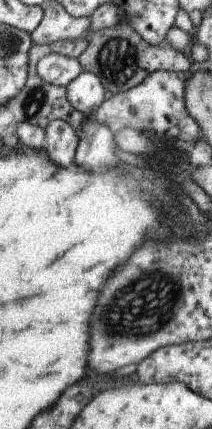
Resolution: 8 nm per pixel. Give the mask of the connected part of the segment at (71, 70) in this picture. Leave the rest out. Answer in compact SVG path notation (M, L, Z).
M62 52L44 57L39 62L39 72L50 84L69 87L84 71L78 57L64 55Z

